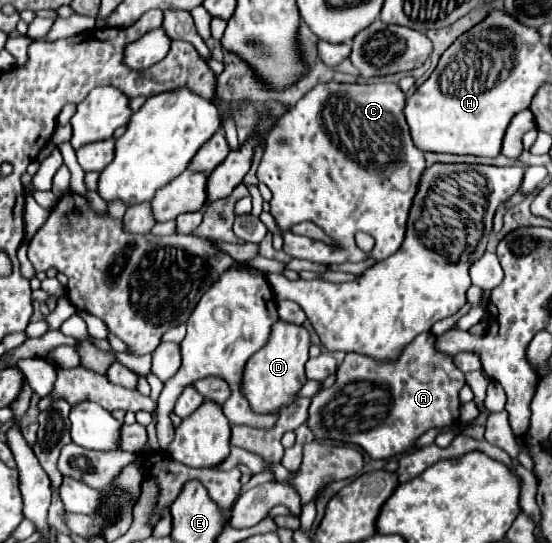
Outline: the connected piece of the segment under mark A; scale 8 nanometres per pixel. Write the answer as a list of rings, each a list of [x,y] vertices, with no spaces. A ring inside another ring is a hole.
[[[425,332],[425,334],[419,334],[407,348],[405,352],[401,354],[401,358],[397,362],[375,362],[371,358],[365,358],[361,354],[347,354],[345,360],[339,364],[337,368],[337,374],[335,374],[335,384],[329,388],[329,390],[323,390],[319,394],[313,396],[313,402],[309,406],[309,420],[307,424],[313,428],[315,432],[315,438],[317,440],[323,440],[323,438],[329,438],[329,440],[335,440],[335,442],[343,442],[343,444],[355,444],[355,446],[361,446],[371,458],[393,458],[397,454],[403,454],[407,450],[413,448],[415,440],[425,434],[427,430],[431,428],[437,428],[437,426],[451,426],[453,422],[459,420],[459,390],[465,386],[465,374],[461,370],[457,370],[457,366],[453,364],[453,356],[449,354],[437,354],[437,336],[431,334],[431,332]]]

